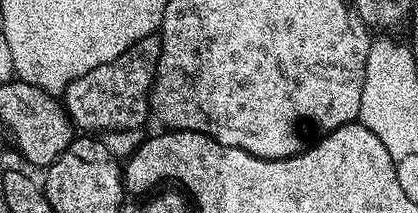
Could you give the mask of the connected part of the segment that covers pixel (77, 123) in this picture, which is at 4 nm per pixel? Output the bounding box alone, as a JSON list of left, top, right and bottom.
[63,33,161,133]

